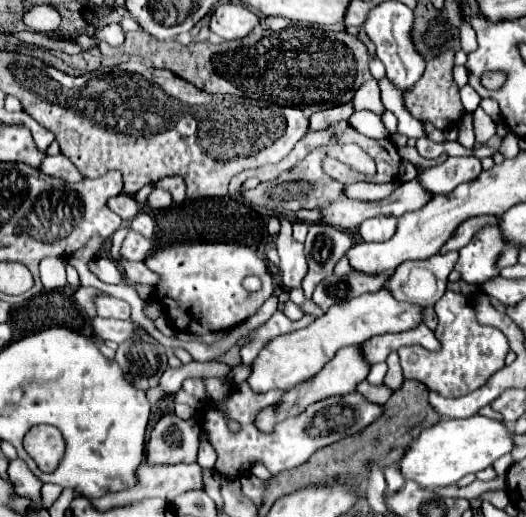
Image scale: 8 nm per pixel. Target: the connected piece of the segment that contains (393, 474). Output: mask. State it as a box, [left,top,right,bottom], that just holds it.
[385,464,405,494]

